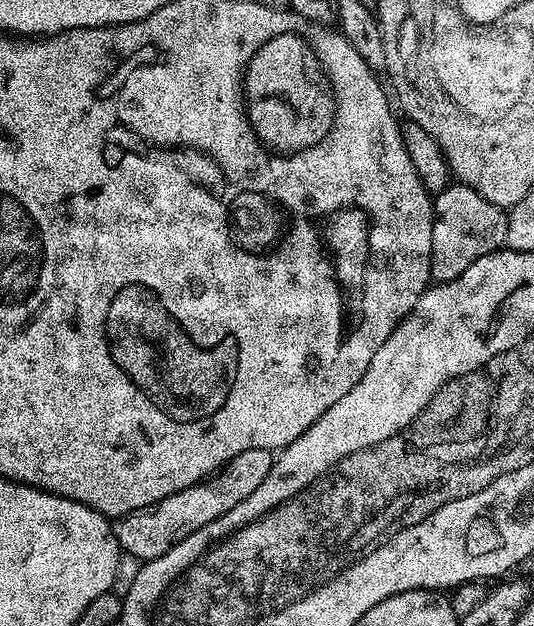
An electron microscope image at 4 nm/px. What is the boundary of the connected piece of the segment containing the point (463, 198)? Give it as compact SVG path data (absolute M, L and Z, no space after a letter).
M459 183L449 184L448 188L443 189L441 193L434 197L435 217L432 222L432 281L439 283L441 281L453 281L470 267L482 255L490 255L505 248L508 240L508 213L499 209L494 203L482 199L478 191Z

